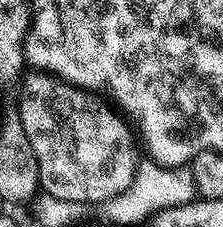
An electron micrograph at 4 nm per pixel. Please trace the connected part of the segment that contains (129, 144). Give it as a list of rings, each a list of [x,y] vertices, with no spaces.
[[[31,70],[24,75],[18,98],[21,126],[25,130],[25,138],[29,138],[29,146],[33,146],[39,187],[46,195],[84,206],[102,206],[117,198],[117,194],[129,190],[141,159],[141,144],[136,129],[127,125],[128,117],[118,107],[110,108],[99,96],[102,95],[98,91],[79,88],[49,72]]]

